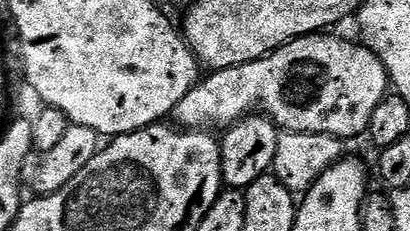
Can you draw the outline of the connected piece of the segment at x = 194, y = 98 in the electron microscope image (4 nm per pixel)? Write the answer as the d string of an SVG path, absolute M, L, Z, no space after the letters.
M329 32L307 34L304 38L296 38L293 42L280 46L266 58L235 68L212 71L208 75L210 78L202 77L197 85L191 88L191 92L187 92L183 100L179 100L172 112L176 125L191 130L213 128L209 126L228 128L242 118L262 110L282 131L319 133L340 140L357 138L360 134L362 137L368 131L375 108L379 108L379 100L383 100L385 95L390 93L391 79L385 64L368 45L356 46L345 38L332 38L331 35Z

